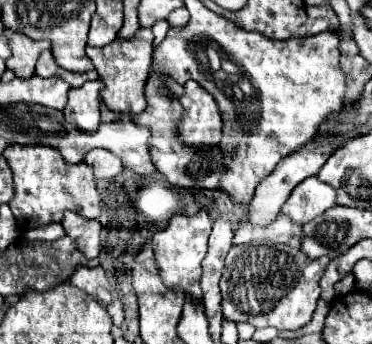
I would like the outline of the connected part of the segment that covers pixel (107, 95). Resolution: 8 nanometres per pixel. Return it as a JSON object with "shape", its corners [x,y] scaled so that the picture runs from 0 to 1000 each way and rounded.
{"shape":[[[374,81],[358,110],[336,122],[315,110],[282,140],[234,134],[234,163],[255,186],[266,227],[282,238],[272,285],[293,320],[325,331],[374,331],[390,320],[390,238],[401,227],[411,180],[411,93],[401,81]]]}

